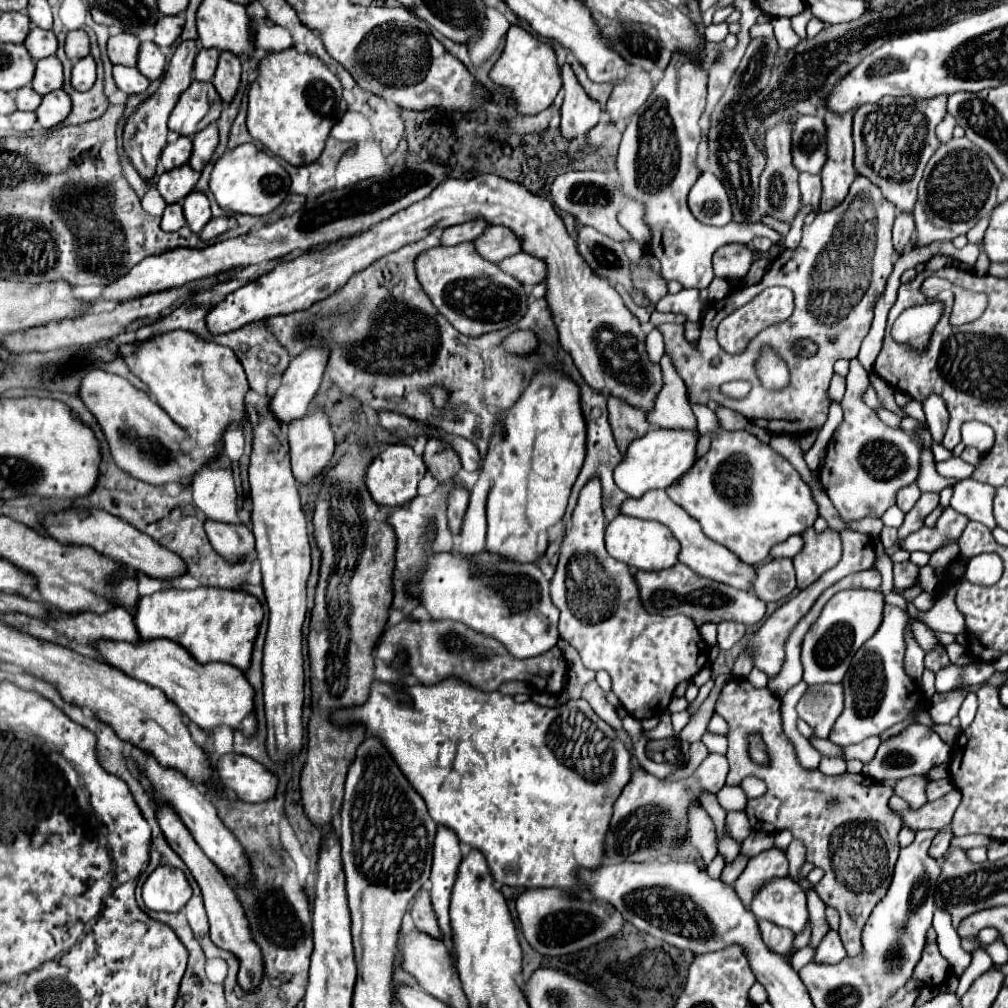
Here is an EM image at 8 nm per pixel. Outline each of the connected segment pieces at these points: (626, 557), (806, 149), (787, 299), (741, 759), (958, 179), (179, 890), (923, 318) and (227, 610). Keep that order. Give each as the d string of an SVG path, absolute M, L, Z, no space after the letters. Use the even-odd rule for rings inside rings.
M618 515L606 525L606 549L614 559L642 571L670 569L678 561L678 541L668 527L628 515Z
M818 115L798 117L792 135L794 165L798 171L820 173L826 163L826 125Z
M772 287L772 289L766 289L762 291L754 301L746 303L746 307L740 307L738 311L734 311L732 315L728 315L720 327L718 327L718 343L722 345L722 349L730 355L738 355L742 351L746 351L748 343L766 327L774 325L774 323L780 323L780 321L786 321L790 315L792 315L792 309L794 309L794 295L790 289L784 289L784 287Z
M734 677L724 685L716 701L716 713L724 717L730 725L726 753L730 773L726 783L740 785L744 777L754 775L762 779L768 787L762 797L748 801L746 815L750 819L752 829L756 819L762 831L776 833L782 829L790 829L796 839L804 841L808 849L806 859L826 871L824 879L814 889L826 905L838 909L838 933L842 937L846 953L850 957L858 955L862 947L862 927L870 917L872 909L876 907L878 899L882 899L882 895L886 893L900 851L896 837L902 829L902 819L894 815L888 807L892 789L888 785L874 783L874 779L862 773L842 773L836 777L828 777L820 771L802 769L796 761L792 743L786 739L782 731L780 699L768 687L756 689L750 681ZM750 735L762 737L770 759L766 765L758 765L750 759Z
M966 137L940 145L924 169L924 177L918 187L918 201L912 211L916 219L918 247L932 241L952 241L958 235L966 235L996 207L996 189L1000 181L1002 175L994 167L992 159L984 151L978 151L978 147Z
M164 865L156 867L142 887L142 899L152 911L178 913L192 897L192 887L184 871Z
M910 307L896 319L892 339L896 343L910 345L914 351L922 351L930 343L930 333L942 315L944 307Z
M164 589L140 597L134 623L144 641L170 639L180 643L198 663L222 661L242 671L250 667L254 641L264 619L260 601L242 589Z

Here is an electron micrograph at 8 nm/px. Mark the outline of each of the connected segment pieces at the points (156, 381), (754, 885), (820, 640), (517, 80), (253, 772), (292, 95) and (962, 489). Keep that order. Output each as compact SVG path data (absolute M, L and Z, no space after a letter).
M168 331L144 341L132 341L132 345L134 353L126 357L126 365L148 385L156 403L126 379L102 369L90 369L84 375L78 395L102 425L110 453L120 469L152 485L170 481L188 485L192 475L218 455L224 429L244 419L246 375L230 347L208 343L190 331Z
M772 847L748 861L748 865L746 865L744 873L738 877L734 889L736 889L738 897L744 901L744 905L748 905L764 881L768 881L772 877L786 877L786 875L788 875L786 851Z
M846 589L838 591L822 609L818 621L810 627L802 643L804 681L808 685L840 683L846 675L854 653L878 631L882 623L884 595L876 589Z
M512 25L508 29L504 51L496 61L494 69L490 71L490 79L502 87L512 89L520 113L532 113L532 115L544 111L554 101L556 93L562 87L562 75L552 45L536 39L532 33L528 33L518 25Z
M222 755L218 759L216 773L222 787L232 789L240 801L262 803L276 797L278 775L246 755Z
M290 47L260 61L260 75L248 93L248 131L288 163L308 165L322 155L332 127L346 109L342 85L324 61Z
M968 477L968 479L962 479L960 483L954 485L950 505L958 513L964 513L966 517L970 517L972 521L980 521L986 527L994 529L996 527L993 515L995 492L995 487L987 483L978 483L972 477Z

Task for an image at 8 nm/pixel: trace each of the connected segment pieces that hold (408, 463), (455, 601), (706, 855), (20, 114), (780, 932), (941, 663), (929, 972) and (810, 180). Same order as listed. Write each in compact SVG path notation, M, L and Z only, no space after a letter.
M390 445L386 451L382 451L372 465L368 467L368 475L366 475L366 485L368 491L372 493L372 499L376 499L376 503L384 505L384 507L396 507L402 505L406 501L412 501L416 497L416 489L420 479L426 473L426 465L422 461L420 455L414 453L414 449L410 445Z
M482 551L472 559L462 559L460 555L454 555L454 553L438 553L430 559L430 565L422 573L422 579L416 585L408 585L408 593L422 599L422 605L426 607L432 619L460 621L478 633L498 639L506 647L506 651L514 657L520 657L520 659L536 657L556 647L558 643L560 611L550 601L548 579L544 577L538 565L506 563L506 559L498 559L496 555L486 555L486 551Z
M698 805L692 807L692 811L690 811L690 843L698 849L698 853L702 855L706 865L718 853L714 823L712 823L710 815Z
M16 111L14 115L10 115L10 121L14 125L16 131L26 133L32 131L36 127L36 115L34 113L24 113L24 111Z
M760 921L760 933L764 937L764 943L774 949L780 955L790 955L794 949L794 933L786 927L778 927L770 921Z
M936 647L934 651L930 651L928 655L926 655L926 659L924 659L924 665L926 665L926 669L930 669L930 671L940 671L942 667L946 667L946 663L950 663L950 659L948 659L948 655L946 655L946 651L942 649L942 647Z
M934 929L928 931L928 939L930 939L930 943L926 945L926 949L922 953L922 959L914 971L914 979L922 979L930 987L940 987L940 985L944 985L944 981L950 973L950 965L938 951Z
M800 173L800 195L802 195L802 203L810 203L810 205L818 207L820 195L822 195L820 175Z

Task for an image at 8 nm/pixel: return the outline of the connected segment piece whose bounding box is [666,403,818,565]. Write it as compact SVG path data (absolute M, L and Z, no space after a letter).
M692 403L692 411L698 419L700 435L712 433L712 445L708 453L680 477L680 483L670 485L666 493L670 493L670 499L674 499L674 503L678 503L692 519L700 523L704 535L734 551L742 561L760 565L768 559L770 547L786 541L790 535L800 535L806 527L812 527L818 517L818 505L814 503L810 487L800 479L798 471L770 445L762 443L748 431L724 431L718 423L716 413L704 405Z

